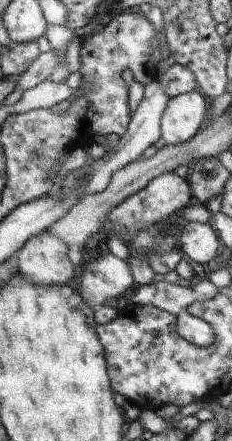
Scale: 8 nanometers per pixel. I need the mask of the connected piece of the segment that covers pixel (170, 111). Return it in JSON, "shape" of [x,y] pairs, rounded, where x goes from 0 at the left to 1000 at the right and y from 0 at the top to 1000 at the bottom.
{"shape":[[[853,202],[737,222],[694,268],[698,317],[741,331],[819,317],[901,252],[888,222]]]}

